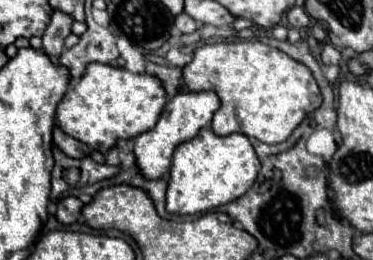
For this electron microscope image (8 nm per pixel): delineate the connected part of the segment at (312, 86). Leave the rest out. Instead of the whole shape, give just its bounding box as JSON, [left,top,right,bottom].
[182,41,322,143]

